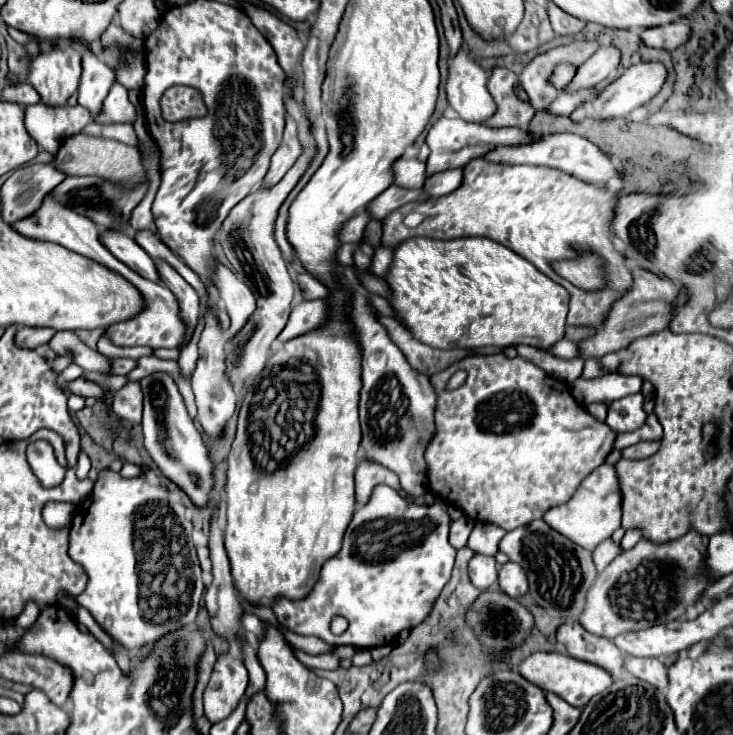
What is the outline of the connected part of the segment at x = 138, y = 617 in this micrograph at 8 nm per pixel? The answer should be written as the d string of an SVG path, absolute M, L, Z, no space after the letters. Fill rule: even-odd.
M103 470L95 482L93 494L83 500L73 514L69 534L69 556L83 564L89 584L75 596L75 602L87 608L97 624L127 650L143 648L155 640L171 634L181 626L195 622L199 602L203 596L201 566L191 540L193 524L185 520L183 506L169 506L167 490L149 484L143 478L121 478L117 472Z

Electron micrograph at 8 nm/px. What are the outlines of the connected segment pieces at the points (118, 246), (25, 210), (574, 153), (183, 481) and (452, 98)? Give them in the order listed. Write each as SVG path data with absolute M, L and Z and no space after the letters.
M105 232L103 242L105 242L105 246L111 250L111 254L115 258L119 258L127 266L131 266L143 278L149 278L153 282L161 282L153 258L133 238L129 238L123 232Z
M27 164L17 168L1 188L1 214L7 224L33 214L45 194L59 186L67 176L53 164Z
M547 134L547 136L541 136L539 142L531 142L531 146L503 146L503 150L491 150L491 154L487 154L487 158L483 160L489 160L489 162L497 162L497 164L533 164L533 166L547 166L547 168L557 168L561 172L567 172L579 180L585 180L585 182L611 182L613 178L619 178L619 168L611 162L611 158L607 158L607 154L603 154L597 146L593 146L589 140L581 138L581 136L575 136L575 134Z
M153 374L141 380L143 394L145 394L145 410L143 410L143 434L145 434L145 448L161 474L177 484L197 508L205 508L209 502L209 494L213 490L215 478L213 470L215 464L209 456L211 448L203 440L203 434L197 430L195 422L189 418L183 398L167 374Z
M459 48L449 60L449 78L445 84L451 108L465 122L485 122L495 114L495 102L487 92L487 72L475 62L467 48Z

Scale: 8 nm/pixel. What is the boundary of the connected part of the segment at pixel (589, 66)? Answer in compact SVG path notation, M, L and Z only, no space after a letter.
M601 46L587 62L583 62L577 68L577 74L575 74L575 78L573 78L573 82L567 90L575 92L575 90L581 90L581 88L599 86L603 80L607 80L609 76L615 74L619 62L621 62L619 48Z

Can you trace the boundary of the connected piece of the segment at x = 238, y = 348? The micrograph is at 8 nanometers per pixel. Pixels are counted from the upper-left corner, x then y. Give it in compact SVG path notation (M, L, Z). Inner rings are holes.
M297 90L285 100L285 108L287 108L287 114L297 122L297 138L299 138L299 144L303 146L303 154L297 158L295 166L291 170L287 170L287 174L275 186L257 188L247 198L243 198L229 212L229 216L225 218L225 224L221 226L221 230L217 234L217 240L221 242L227 260L235 268L237 278L241 282L245 282L257 298L257 310L249 318L247 326L243 326L243 330L225 344L227 376L233 384L235 384L235 380L247 380L249 376L259 374L263 370L269 346L285 328L287 318L291 314L293 296L295 296L295 282L291 280L289 270L287 270L287 262L283 260L281 250L275 242L273 228L275 228L275 220L277 220L281 204L287 200L289 192L297 186L297 182L301 180L301 176L309 168L313 156L317 154L317 146L313 140L311 122L305 116L303 102L301 102L301 96L297 94Z

